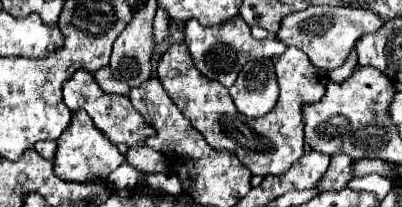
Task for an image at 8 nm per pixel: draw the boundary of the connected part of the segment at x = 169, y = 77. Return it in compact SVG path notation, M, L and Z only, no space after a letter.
M183 42L169 46L161 56L157 64L157 78L181 114L207 140L207 144L211 144L211 148L235 154L239 162L251 170L251 174L269 176L287 172L303 156L303 106L319 102L327 84L327 72L313 66L307 54L303 54L299 48L287 48L285 54L273 58L273 64L277 70L281 94L275 110L263 118L243 118L243 114L239 114L231 102L229 90L219 82L205 78L195 68L193 58L189 56L189 50Z

